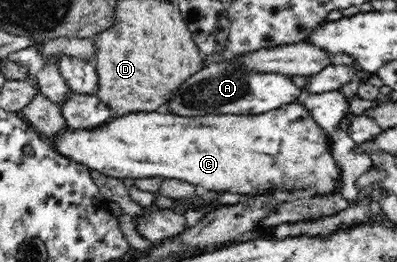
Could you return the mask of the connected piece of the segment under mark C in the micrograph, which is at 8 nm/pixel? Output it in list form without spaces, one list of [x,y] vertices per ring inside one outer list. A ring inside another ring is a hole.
[[[300,102],[258,115],[182,117],[156,111],[151,114],[128,114],[122,118],[114,117],[96,129],[66,129],[62,135],[50,137],[49,141],[56,151],[76,162],[121,180],[126,177],[161,177],[164,180],[179,179],[193,186],[202,185],[204,189],[218,193],[287,194],[290,198],[306,194],[326,197],[339,193],[336,181],[339,182],[340,170],[334,156],[330,155],[328,135]]]

